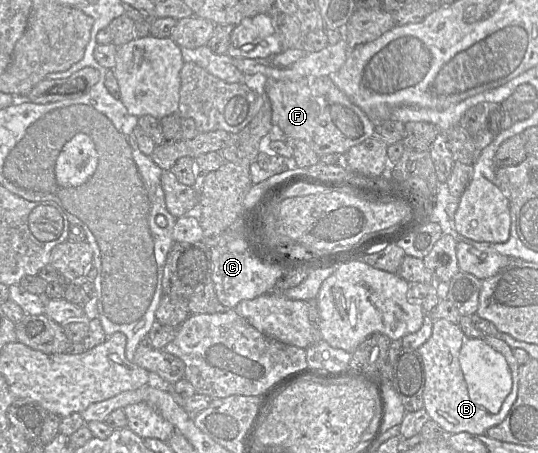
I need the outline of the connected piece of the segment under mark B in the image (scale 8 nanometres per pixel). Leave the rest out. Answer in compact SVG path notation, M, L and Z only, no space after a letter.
M437 319L433 321L431 337L418 352L424 369L424 409L446 434L468 432L485 435L489 428L503 422L517 399L520 366L505 341L486 334L483 339L467 338L459 324Z

